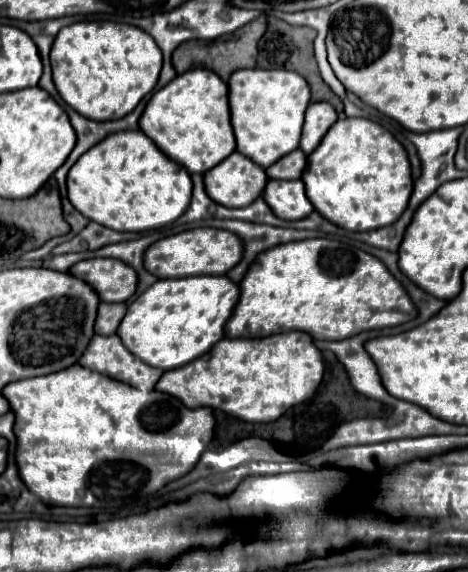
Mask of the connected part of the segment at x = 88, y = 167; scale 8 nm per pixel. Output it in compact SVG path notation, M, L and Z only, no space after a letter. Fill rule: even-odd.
M118 131L86 151L68 173L68 199L90 221L118 231L150 231L176 221L192 197L192 179L138 131Z

